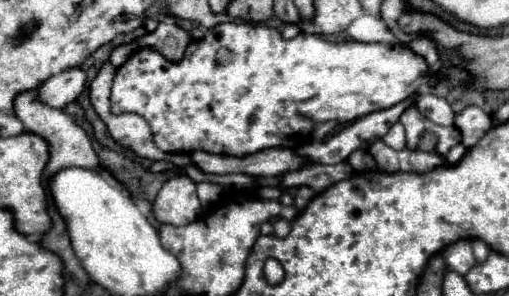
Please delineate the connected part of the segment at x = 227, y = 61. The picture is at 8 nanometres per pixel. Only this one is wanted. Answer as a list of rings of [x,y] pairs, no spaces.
[[[221,23],[221,25],[215,25],[215,27],[207,29],[203,39],[191,41],[179,63],[167,61],[159,51],[155,51],[151,47],[145,47],[145,49],[139,49],[139,51],[131,53],[127,57],[127,61],[121,67],[117,67],[117,73],[115,73],[115,79],[113,79],[113,89],[111,89],[111,111],[115,115],[137,113],[137,115],[145,117],[145,121],[151,125],[155,145],[165,153],[187,153],[189,155],[193,151],[207,151],[207,153],[215,153],[215,155],[245,157],[245,155],[251,155],[251,153],[257,153],[257,151],[263,151],[263,149],[269,149],[269,147],[285,147],[285,139],[295,136],[307,137],[315,129],[315,123],[323,123],[323,121],[351,123],[353,119],[365,117],[373,111],[393,107],[395,103],[405,101],[407,97],[411,97],[421,85],[429,83],[429,81],[431,79],[427,75],[427,63],[421,57],[413,55],[413,51],[409,51],[405,45],[399,45],[399,43],[393,43],[393,45],[387,45],[387,43],[359,43],[359,41],[329,43],[329,41],[321,39],[319,35],[311,35],[311,33],[301,33],[295,39],[285,39],[279,29],[273,29],[273,27],[267,27],[267,25]]]

